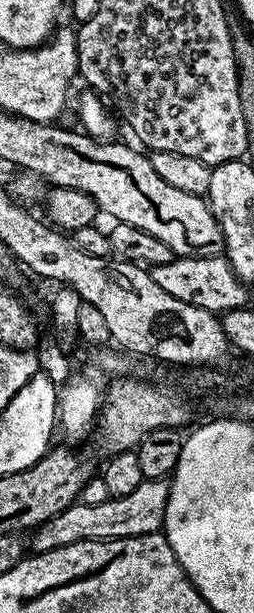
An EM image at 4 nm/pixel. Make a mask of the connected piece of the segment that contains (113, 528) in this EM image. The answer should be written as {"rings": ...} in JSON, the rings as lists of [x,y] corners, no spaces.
{"rings":[[[142,480],[136,491],[128,491],[123,497],[111,497],[104,503],[75,503],[60,511],[33,530],[28,549],[31,554],[52,551],[56,547],[68,547],[81,541],[111,541],[125,537],[139,537],[157,533],[166,524],[166,508],[170,486],[165,480]]]}

